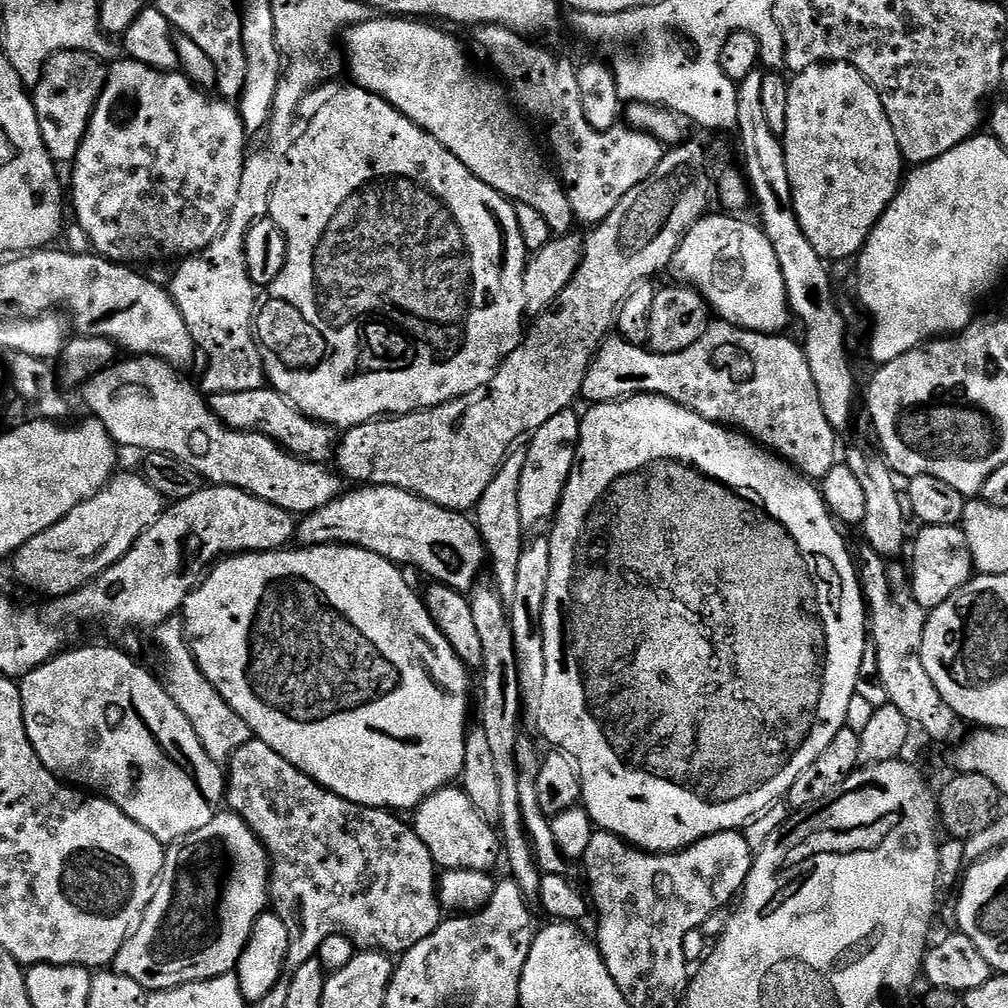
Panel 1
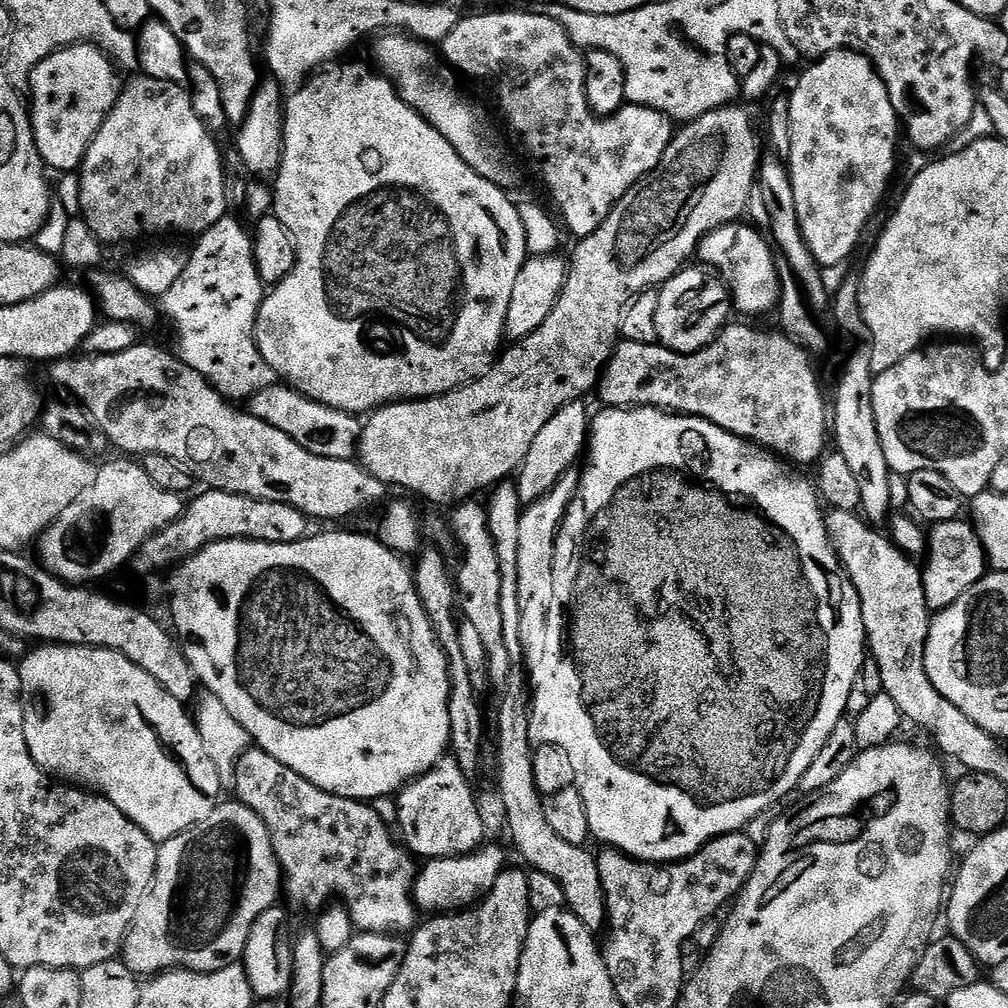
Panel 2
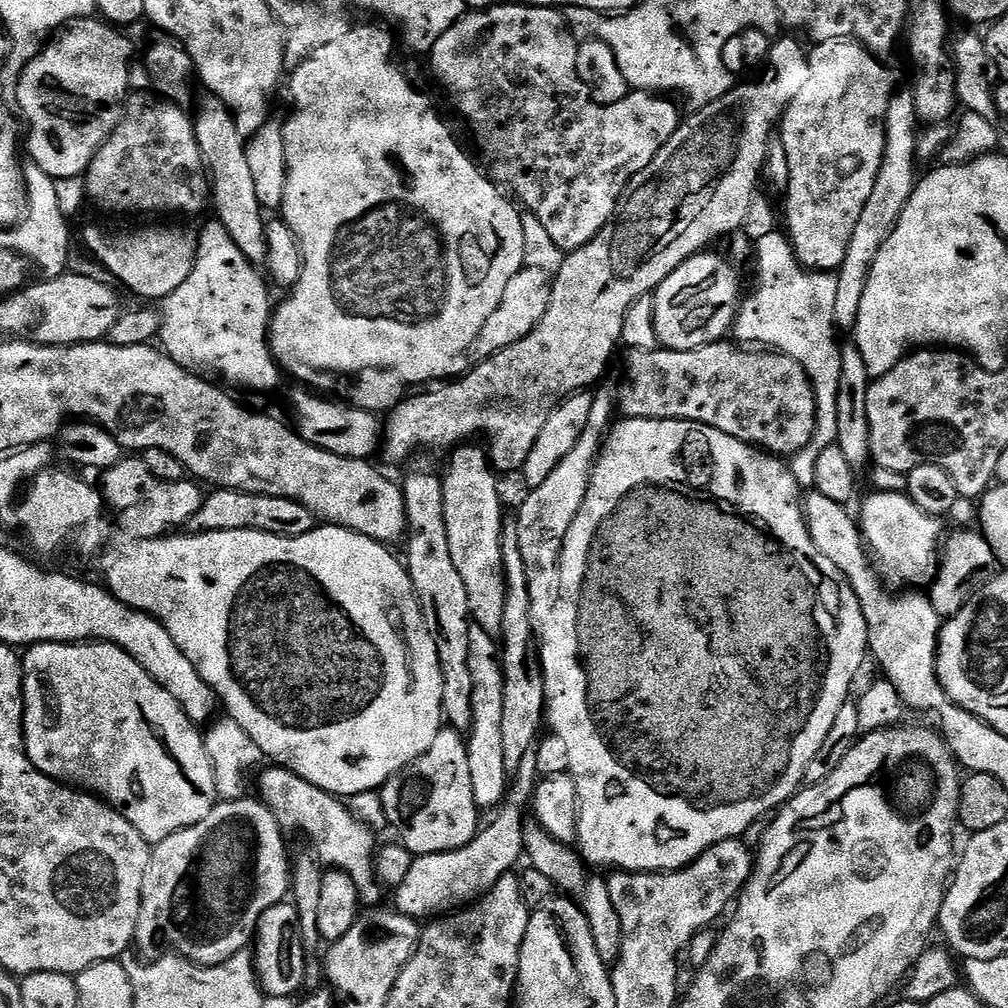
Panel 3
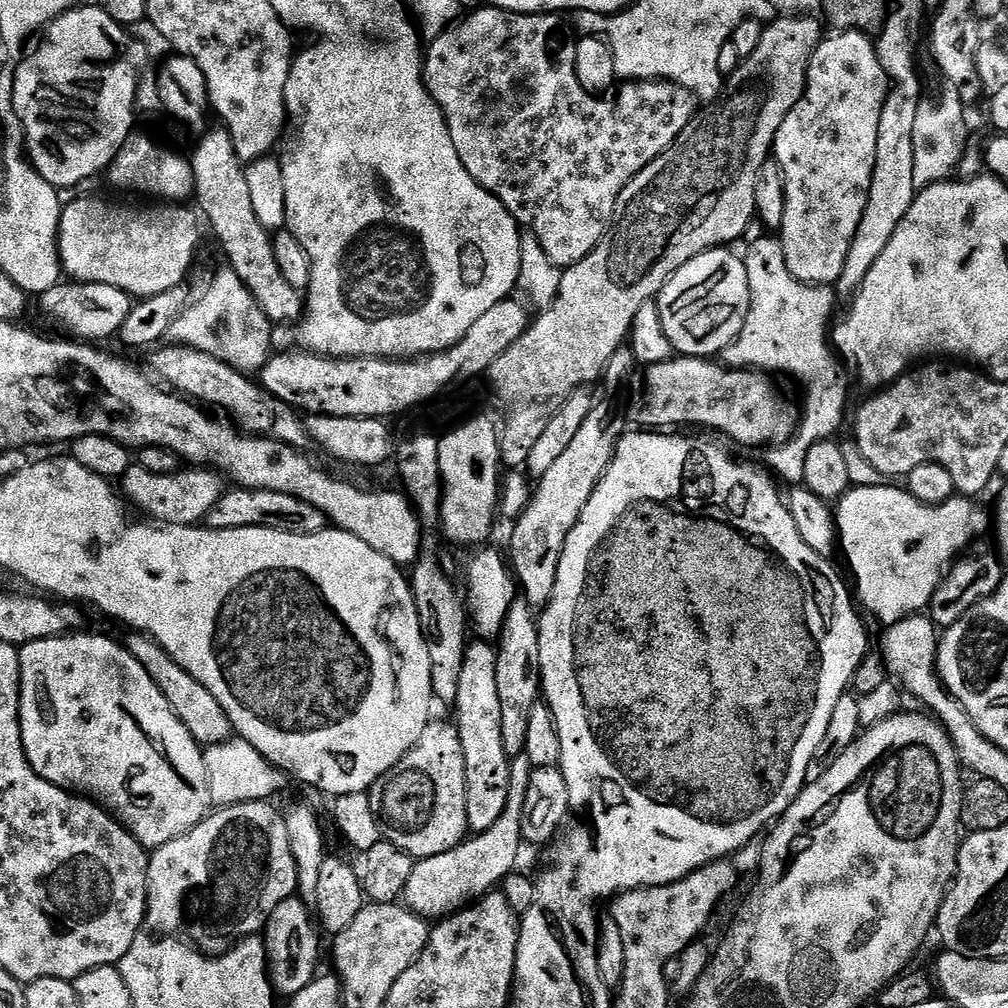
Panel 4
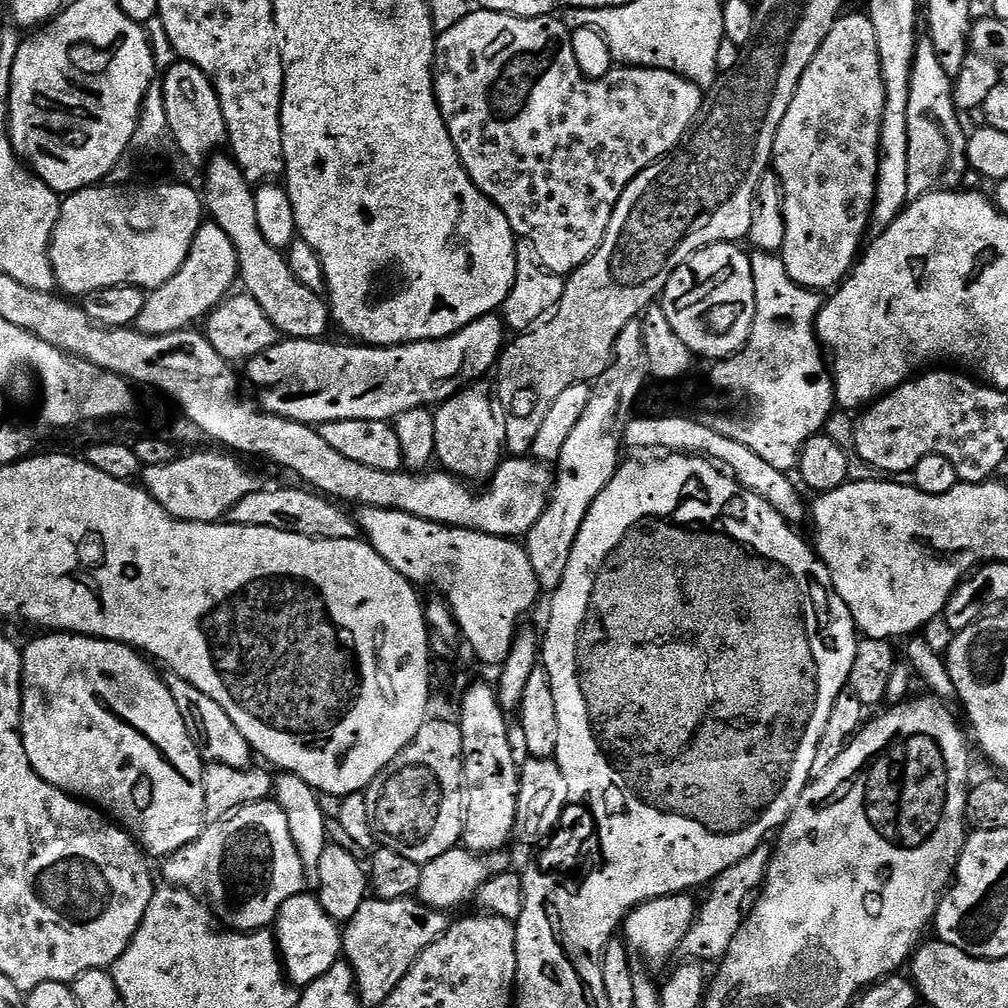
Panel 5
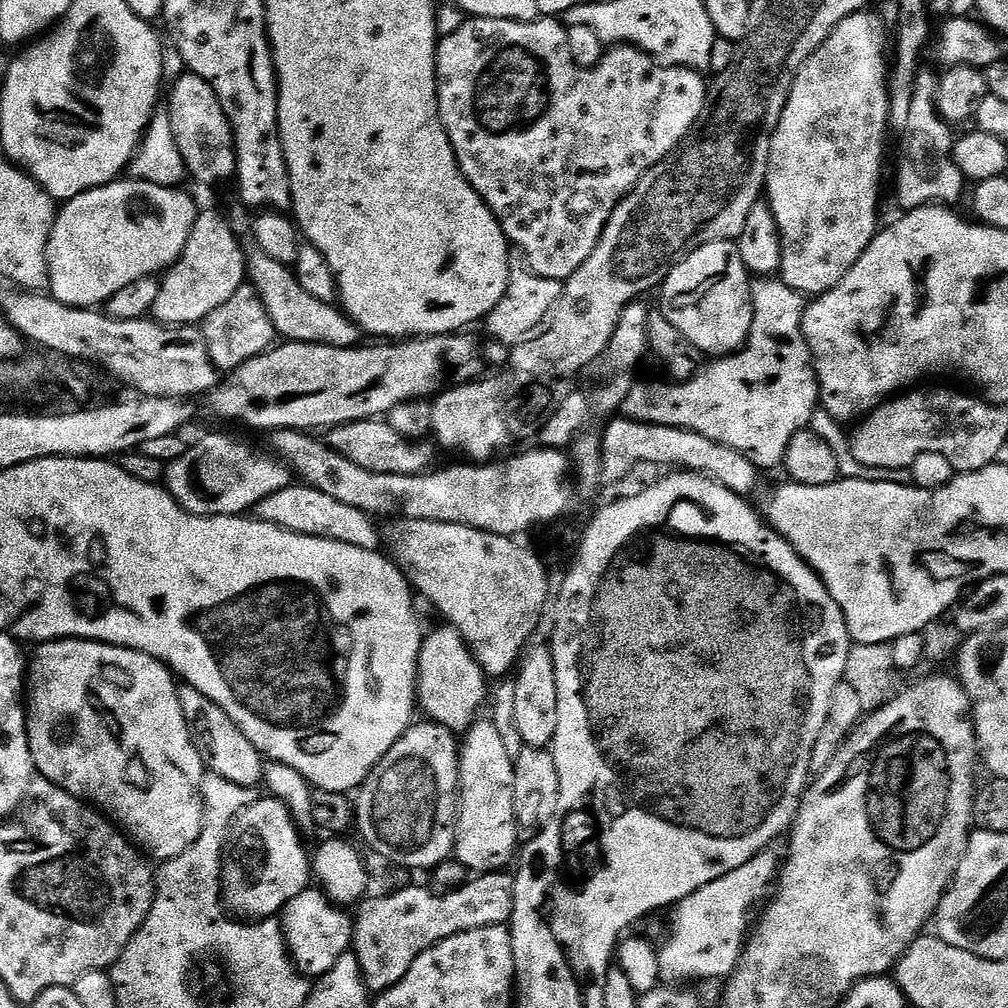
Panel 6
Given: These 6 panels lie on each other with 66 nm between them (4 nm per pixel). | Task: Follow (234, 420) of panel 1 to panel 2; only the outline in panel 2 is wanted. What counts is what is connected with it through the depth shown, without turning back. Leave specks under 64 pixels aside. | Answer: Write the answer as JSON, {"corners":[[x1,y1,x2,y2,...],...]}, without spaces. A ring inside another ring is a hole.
{"corners":[[283,382,274,383,252,397,247,401,246,408,251,416,260,418,262,422,268,422,270,426,274,426,274,430,282,430,282,434,290,434,290,438,294,438,298,446,310,450,310,454,318,454,318,458,350,460,357,455,362,429,359,415,319,404,317,400,303,396,295,388]]}

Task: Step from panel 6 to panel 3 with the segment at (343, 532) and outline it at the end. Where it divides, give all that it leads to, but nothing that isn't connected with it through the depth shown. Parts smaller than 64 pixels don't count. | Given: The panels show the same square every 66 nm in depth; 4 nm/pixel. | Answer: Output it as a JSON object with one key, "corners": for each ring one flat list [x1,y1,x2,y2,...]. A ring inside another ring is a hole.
{"corners":[[229,488,212,490,204,497,204,504,190,522,193,533,229,532,231,528,249,528,255,532,268,532,272,536,294,538,312,531,318,521,306,506,290,498,270,498,253,492,235,492]]}

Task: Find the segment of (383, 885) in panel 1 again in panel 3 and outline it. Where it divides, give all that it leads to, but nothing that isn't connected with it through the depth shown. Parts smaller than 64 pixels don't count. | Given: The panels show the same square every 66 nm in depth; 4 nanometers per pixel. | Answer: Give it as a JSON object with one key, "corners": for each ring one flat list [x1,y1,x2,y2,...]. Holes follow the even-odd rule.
{"corners":[[268,766,261,774,258,799,274,814,278,826,285,834,305,832,316,847,315,855,329,869,345,872,352,879,360,892,361,905,379,902,382,885,376,879,375,870,378,841,372,837,371,830,344,805,347,803,343,799,322,791,288,768,279,766]]}

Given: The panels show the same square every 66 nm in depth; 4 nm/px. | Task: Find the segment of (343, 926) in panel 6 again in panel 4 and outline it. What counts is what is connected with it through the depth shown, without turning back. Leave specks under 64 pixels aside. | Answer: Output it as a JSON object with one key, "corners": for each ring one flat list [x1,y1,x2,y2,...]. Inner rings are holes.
{"corners":[[299,895,286,898,286,902,278,902,262,929,262,935,268,951,268,974,273,989,281,997,296,996,298,990,305,988,318,975,316,963,320,960,321,933,318,931,313,909]]}

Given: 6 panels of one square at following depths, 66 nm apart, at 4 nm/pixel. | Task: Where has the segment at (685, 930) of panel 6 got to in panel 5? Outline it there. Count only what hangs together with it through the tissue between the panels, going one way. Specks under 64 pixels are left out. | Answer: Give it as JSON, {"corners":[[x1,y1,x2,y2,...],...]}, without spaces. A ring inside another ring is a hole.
{"corners":[[769,843,759,844,742,862,735,863,729,870,718,876,711,887,708,898,699,905,696,920,681,944,681,953,691,959,702,962,713,962,723,959,735,934,743,924,747,898,763,885,768,866,772,860,773,847],[746,902,746,904,745,904],[745,904,745,908,744,908]]}

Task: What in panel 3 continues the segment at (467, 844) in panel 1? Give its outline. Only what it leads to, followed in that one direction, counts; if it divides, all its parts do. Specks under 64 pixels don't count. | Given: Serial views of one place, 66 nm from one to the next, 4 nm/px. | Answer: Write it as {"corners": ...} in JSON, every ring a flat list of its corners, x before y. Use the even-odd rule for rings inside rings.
{"corners":[[451,726,441,727,430,750,418,757,391,776,383,788,379,789,380,804,384,807,384,816,396,827,399,843,404,845,413,857,438,854,439,852,456,851,474,839,481,827,481,809,474,802,474,790,470,786,470,758,465,737]]}

